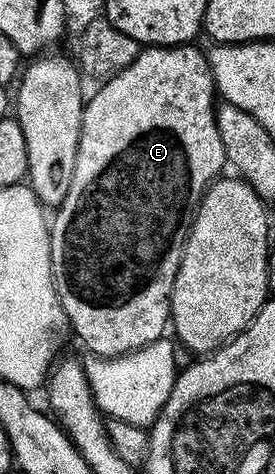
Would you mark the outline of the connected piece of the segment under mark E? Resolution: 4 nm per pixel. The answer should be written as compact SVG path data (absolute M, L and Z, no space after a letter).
M176 46L173 48L144 47L135 63L125 66L111 80L106 81L95 93L90 93L83 106L81 122L81 138L77 146L77 162L73 166L73 182L69 186L69 194L65 194L65 202L54 209L50 221L51 230L51 273L55 289L59 295L59 305L63 307L63 315L69 328L79 335L79 340L93 356L124 356L126 352L136 352L146 344L160 339L163 331L168 331L171 318L171 291L173 282L181 266L181 254L187 241L187 232L191 229L191 219L195 210L212 180L227 164L225 146L221 142L221 134L217 130L215 113L217 111L217 89L211 76L211 67L206 55L198 52L195 46Z

